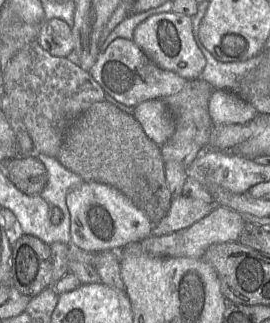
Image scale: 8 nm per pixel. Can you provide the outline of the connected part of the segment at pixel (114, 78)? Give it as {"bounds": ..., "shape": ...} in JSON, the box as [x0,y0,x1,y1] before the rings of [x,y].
{"bounds":[89,38,187,106],"shape":[[[117,38],[98,54],[89,70],[92,78],[118,102],[127,106],[149,100],[174,95],[182,90],[187,79],[173,71],[165,70],[151,61],[133,40]]]}

